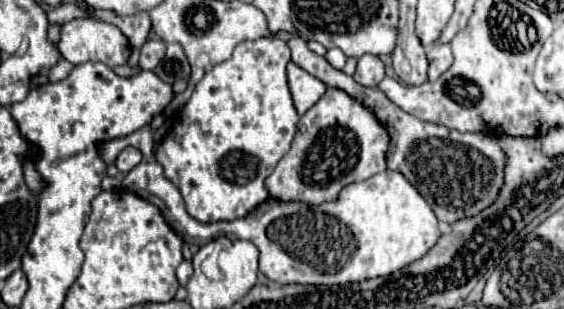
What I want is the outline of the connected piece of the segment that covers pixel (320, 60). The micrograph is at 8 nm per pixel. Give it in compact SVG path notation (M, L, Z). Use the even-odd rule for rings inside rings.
M292 37L288 39L288 47L292 51L292 61L298 67L318 77L328 87L346 91L376 113L378 121L390 135L390 147L386 153L388 169L400 171L422 193L440 221L454 223L468 215L476 215L478 211L494 203L498 189L496 181L502 183L504 171L504 153L498 147L496 137L488 133L460 133L452 129L446 131L444 125L416 119L414 115L408 115L396 103L392 103L380 89L364 89L350 75L334 69L324 57L310 51L304 39Z

